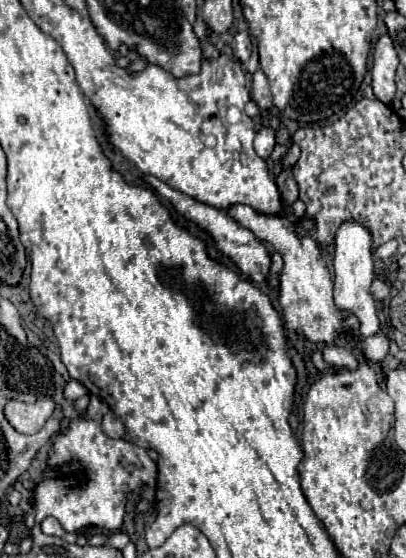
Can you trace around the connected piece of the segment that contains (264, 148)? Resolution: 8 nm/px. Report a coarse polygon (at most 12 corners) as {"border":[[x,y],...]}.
{"border":[[270,128],[256,132],[254,150],[268,158],[274,150],[274,132]]}

